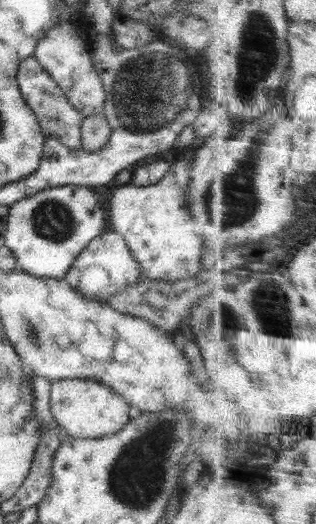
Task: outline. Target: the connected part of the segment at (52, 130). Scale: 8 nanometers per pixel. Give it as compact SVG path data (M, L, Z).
M34 56L19 63L16 82L26 104L33 110L43 135L56 137L69 149L81 149L81 128L84 115L69 103L63 90Z

